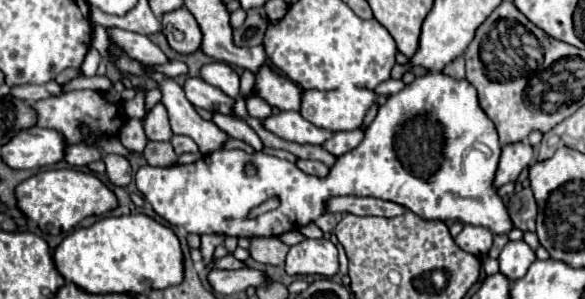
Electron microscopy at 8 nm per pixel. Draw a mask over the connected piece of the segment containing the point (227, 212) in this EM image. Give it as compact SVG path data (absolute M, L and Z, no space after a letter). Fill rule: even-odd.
M427 71L427 75L417 77L411 85L405 85L397 95L387 97L387 103L377 109L373 123L365 129L363 141L349 153L335 159L327 177L315 177L303 173L295 163L271 157L265 153L245 153L241 149L223 149L209 155L203 155L191 165L171 165L171 167L151 167L145 165L135 173L135 185L151 203L153 211L167 219L175 227L185 227L189 233L221 233L233 237L275 237L287 231L299 229L299 225L313 223L319 215L325 213L327 199L339 195L357 195L357 197L377 197L395 201L409 211L417 213L423 219L441 219L441 221L463 221L471 225L489 227L495 235L507 235L513 229L509 213L497 195L497 189L491 185L495 169L499 163L501 145L495 133L491 119L479 109L475 87L469 81L457 81L439 71ZM473 143L483 143L489 149L489 155L473 149ZM245 165L255 167L255 175L245 173ZM269 197L279 197L281 205L275 211L263 213L255 219L247 219L249 211L267 201Z

